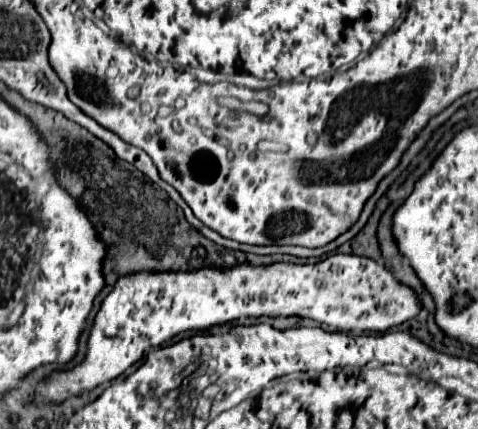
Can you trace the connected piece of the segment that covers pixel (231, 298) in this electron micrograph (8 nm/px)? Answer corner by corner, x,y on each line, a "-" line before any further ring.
333,254
319,262
322,258
313,258
313,266
279,262
273,266
255,268
251,264
237,264
225,272
217,268
201,268
197,272
181,274
129,274
129,278
119,278
113,292
103,300
95,318
85,362
69,372
53,372
41,386
37,386
35,402
61,402
73,394
91,390
101,382
111,382
137,360
141,360
149,348
159,346
171,336
185,330
205,330
243,316
305,316
325,322
341,332
385,332
415,318
421,312
417,294
409,286
401,284
383,264
353,254

